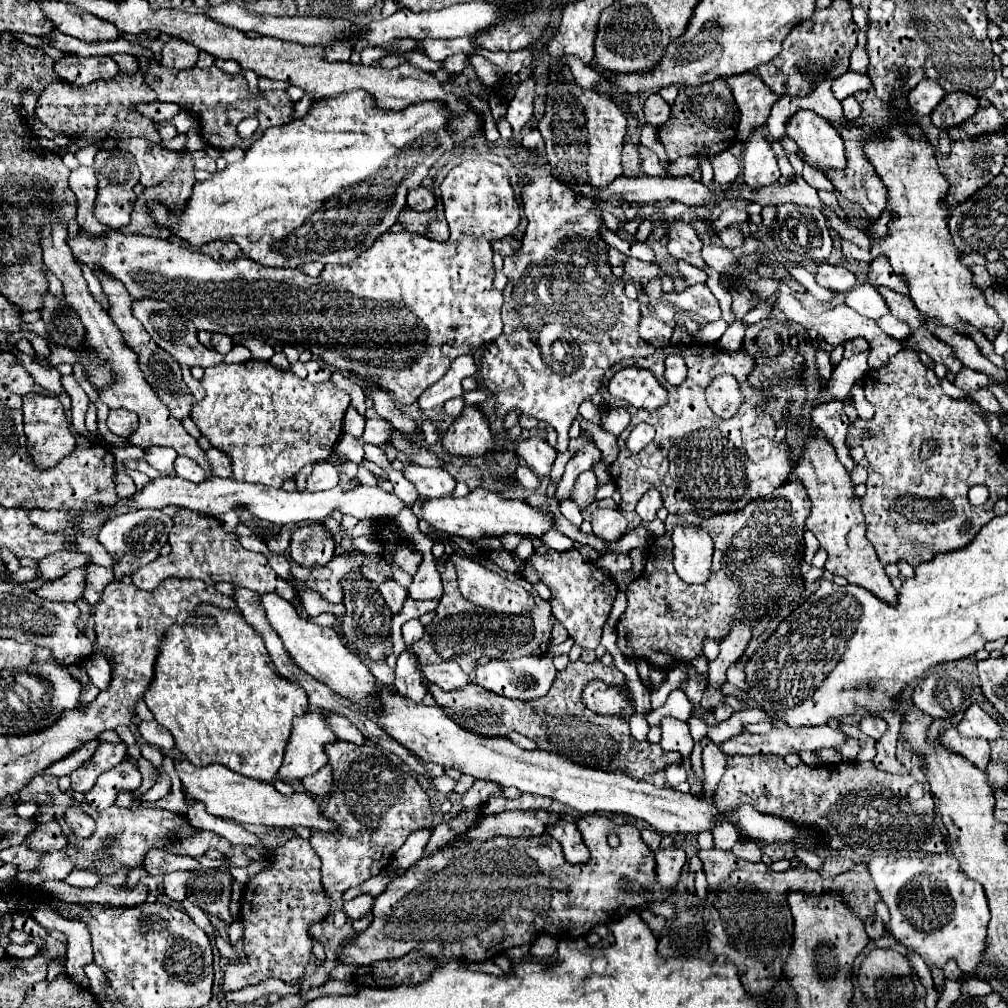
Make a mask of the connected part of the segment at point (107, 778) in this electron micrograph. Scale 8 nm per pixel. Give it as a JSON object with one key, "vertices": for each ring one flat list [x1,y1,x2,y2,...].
{"vertices":[[122,762,122,764,114,766,112,770,100,774,94,788,90,792,86,792,86,802,94,810,110,808,120,792,138,790,140,782,142,782,142,776,136,770,136,766,128,766,128,762]]}

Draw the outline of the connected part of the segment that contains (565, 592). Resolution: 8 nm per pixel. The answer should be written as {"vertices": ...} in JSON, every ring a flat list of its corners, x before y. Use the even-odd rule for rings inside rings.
{"vertices":[[538,546,534,548,534,554,526,560,526,564,530,564,538,572,538,578,550,588,552,614,574,638,574,644,594,650,600,644,602,626,606,624,612,602,618,594,618,586,614,584,614,580,604,576,592,562,586,562,578,550,556,552,548,546]]}

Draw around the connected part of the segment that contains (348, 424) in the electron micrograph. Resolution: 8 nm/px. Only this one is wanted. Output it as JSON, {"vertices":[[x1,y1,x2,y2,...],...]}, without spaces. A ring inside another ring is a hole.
{"vertices":[[348,408,348,412,344,416,344,433,360,437,360,434,363,434,364,431,364,422,366,422,364,416,360,416,354,408]]}

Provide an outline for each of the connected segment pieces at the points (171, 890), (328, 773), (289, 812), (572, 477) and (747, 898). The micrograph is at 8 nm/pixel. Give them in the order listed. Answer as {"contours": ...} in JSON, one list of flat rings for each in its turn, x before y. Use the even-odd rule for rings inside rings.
{"contours":[[[170,872,164,876,164,894,172,900,184,900,186,898,186,882,192,876,192,872]],[[324,766,316,776,304,778,304,790,314,798,328,796,330,786,332,786,332,770,330,770,330,766]],[[174,760,174,768,182,780,186,804,194,804,198,800,206,806,206,812,212,816,242,824,266,824,266,826,288,826,288,828,306,826,316,830,336,830,334,822,320,814,318,802,308,794,284,796,268,782,246,778,220,764,208,764,198,768,188,760]],[[582,432,582,436,586,436,590,444,578,448,578,452,568,460,564,476,562,476,562,482,558,484,558,490,556,490,556,500,558,502,562,498,568,498,568,494,572,490,572,482,576,482,576,474,580,474,584,470,590,470,596,462,600,462,600,450,596,448,592,436,588,432]],[[698,850,698,856,708,876,704,922,710,950,734,962,744,988,750,994,762,996,780,984,782,968,792,948,794,920,786,902,788,892,804,890,806,894,820,894,824,878,804,864,778,874,762,862,748,862,734,856,732,850]]]}

